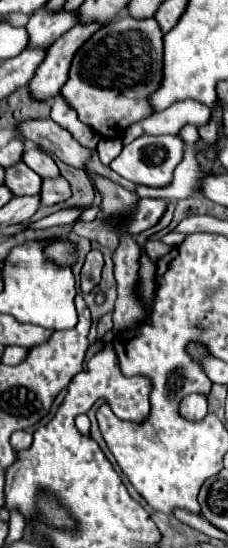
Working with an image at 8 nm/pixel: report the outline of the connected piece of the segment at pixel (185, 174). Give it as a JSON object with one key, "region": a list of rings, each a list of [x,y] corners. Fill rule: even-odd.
{"region":[[[187,148],[185,150],[185,158],[183,158],[181,166],[177,166],[175,176],[173,176],[169,186],[165,186],[165,188],[137,186],[135,188],[135,196],[139,196],[139,198],[163,198],[163,200],[189,198],[189,196],[197,194],[197,186],[199,186],[199,180],[203,176],[207,176],[207,174],[199,168],[195,150]]]}

